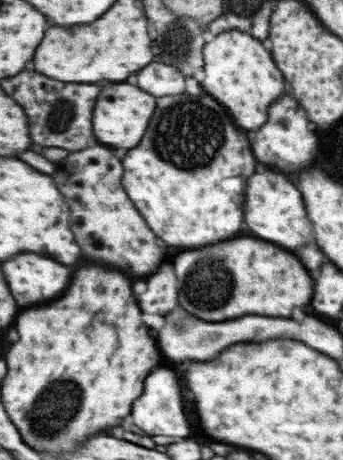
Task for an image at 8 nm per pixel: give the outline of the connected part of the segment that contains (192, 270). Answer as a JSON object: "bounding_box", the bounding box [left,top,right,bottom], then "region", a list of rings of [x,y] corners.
{"bounding_box":[173,237,313,321],"region":[[[239,237],[175,257],[173,271],[178,289],[178,307],[197,319],[225,321],[241,315],[289,317],[293,307],[305,305],[313,293],[313,281],[301,263],[283,249],[261,239]]]}

